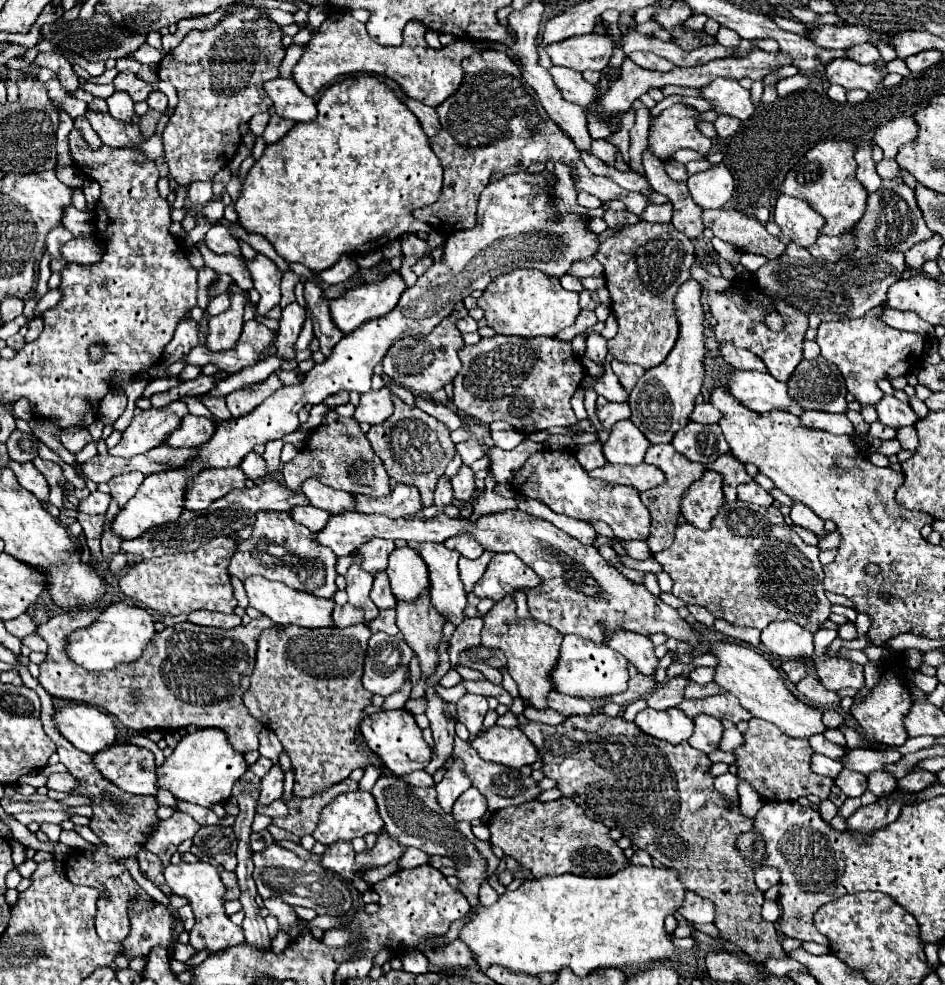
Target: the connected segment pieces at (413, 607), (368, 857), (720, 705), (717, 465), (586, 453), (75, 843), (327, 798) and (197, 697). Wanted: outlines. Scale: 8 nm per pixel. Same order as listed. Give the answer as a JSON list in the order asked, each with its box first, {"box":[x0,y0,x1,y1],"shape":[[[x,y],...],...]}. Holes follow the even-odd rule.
[{"box":[397,594,445,676],"shape":[[[429,594],[421,596],[415,604],[397,602],[397,628],[403,632],[405,642],[419,658],[423,676],[433,676],[437,670],[437,644],[441,642],[441,628],[445,620],[429,602]]]},{"box":[355,830,403,878],"shape":[[[383,830],[383,832],[381,832],[381,838],[377,840],[377,844],[375,844],[373,850],[355,856],[355,862],[361,866],[359,876],[363,878],[365,870],[377,868],[377,866],[385,866],[385,864],[389,864],[391,860],[401,858],[401,854],[403,854],[403,848],[401,848],[395,840],[391,840],[391,838],[387,836],[387,832]]]},{"box":[679,694,751,724],"shape":[[[731,694],[709,696],[703,700],[683,700],[679,706],[689,718],[695,718],[699,714],[709,714],[715,716],[717,720],[731,720],[735,724],[739,720],[751,720],[751,714]]]},{"box":[709,454,753,502],"shape":[[[733,454],[719,456],[713,464],[709,464],[709,470],[715,470],[723,476],[723,492],[725,492],[725,500],[729,500],[729,502],[737,500],[737,486],[739,484],[753,480],[745,472],[745,466]]]},{"box":[575,442,607,472],"shape":[[[591,442],[591,444],[581,444],[575,448],[575,456],[579,460],[579,464],[589,472],[593,468],[601,468],[607,464],[605,454],[601,452],[601,442]]]},{"box":[59,830,95,850],"shape":[[[63,830],[60,834],[59,841],[67,844],[73,848],[83,848],[93,850],[95,846],[85,839],[83,839],[78,833],[74,830]]]},{"box":[273,780,357,838],"shape":[[[343,780],[335,786],[319,792],[317,796],[295,798],[295,800],[287,802],[289,816],[287,818],[273,818],[273,824],[297,834],[299,838],[303,838],[305,834],[313,834],[313,830],[319,824],[319,816],[321,816],[321,810],[325,808],[325,804],[331,804],[339,794],[351,792],[351,790],[357,790],[357,782]]]},{"box":[37,608,273,754],"shape":[[[103,608],[59,612],[47,624],[37,626],[37,634],[49,644],[47,660],[39,666],[39,682],[53,698],[103,708],[117,716],[123,726],[137,732],[149,728],[169,732],[171,728],[175,730],[191,724],[197,728],[221,728],[229,734],[237,752],[245,754],[257,750],[257,734],[263,726],[249,714],[241,696],[249,688],[249,678],[253,674],[257,636],[265,628],[273,628],[273,622],[267,616],[229,630],[181,622],[159,632],[137,662],[117,666],[109,672],[91,672],[69,660],[69,654],[65,652],[65,638],[69,636],[69,630],[85,628],[89,622],[97,620],[101,612]],[[133,690],[143,696],[139,704],[131,698]]]}]

